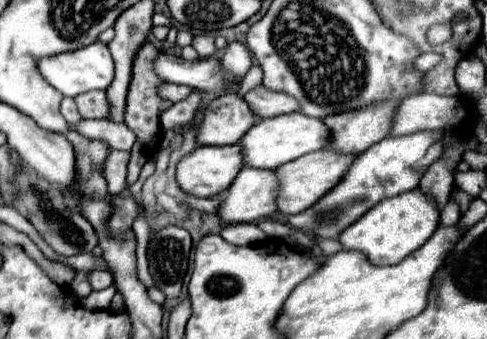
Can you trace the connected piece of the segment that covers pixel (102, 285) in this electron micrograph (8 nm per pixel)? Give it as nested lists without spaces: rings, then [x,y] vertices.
[[[92,271],[92,273],[88,273],[88,281],[90,281],[94,291],[106,289],[106,287],[110,287],[114,283],[110,271]]]

